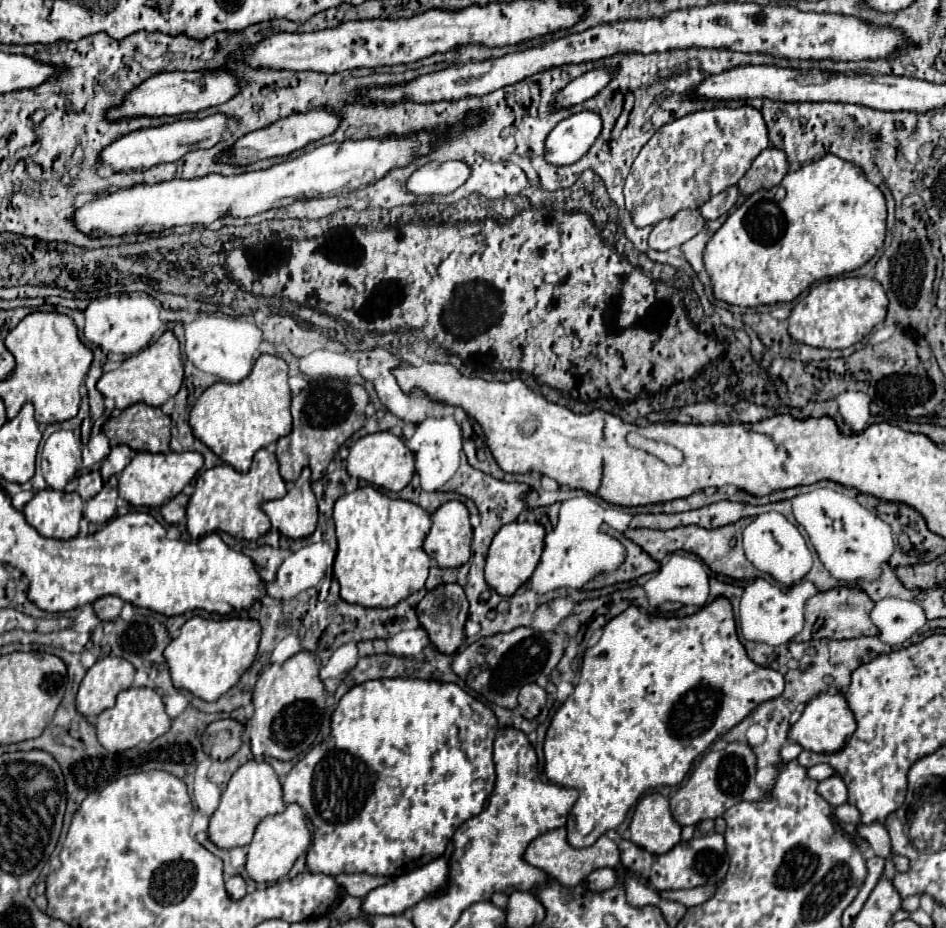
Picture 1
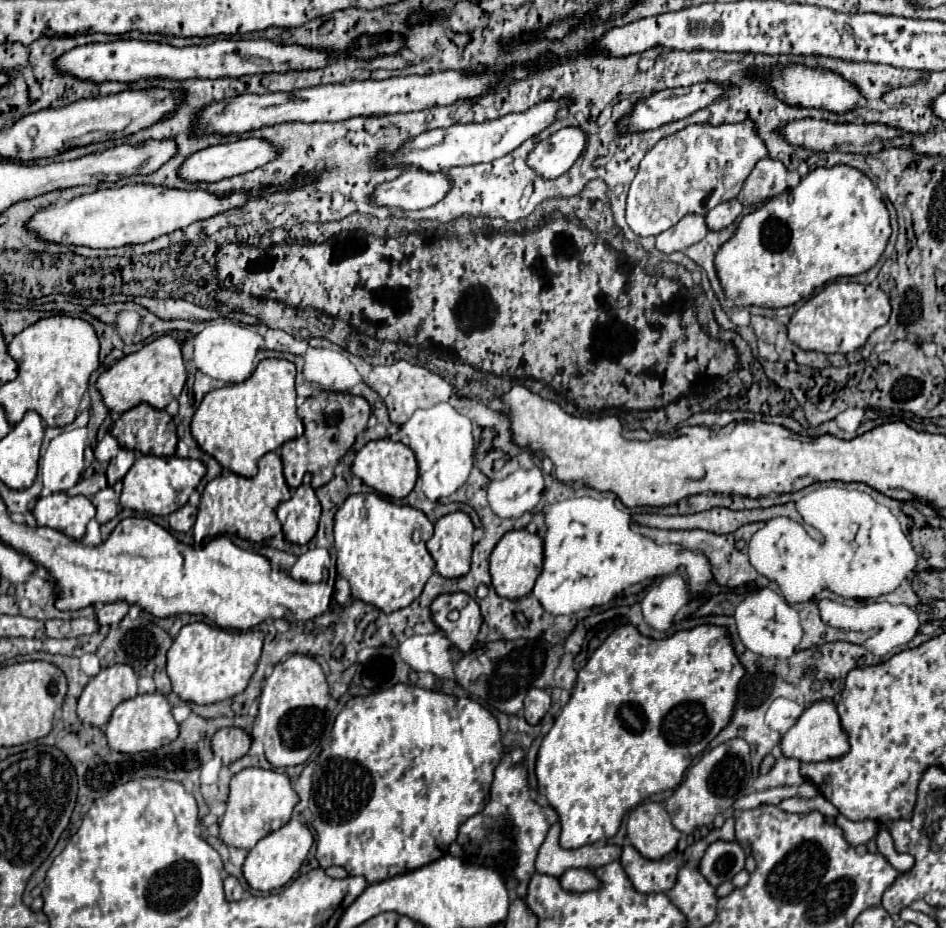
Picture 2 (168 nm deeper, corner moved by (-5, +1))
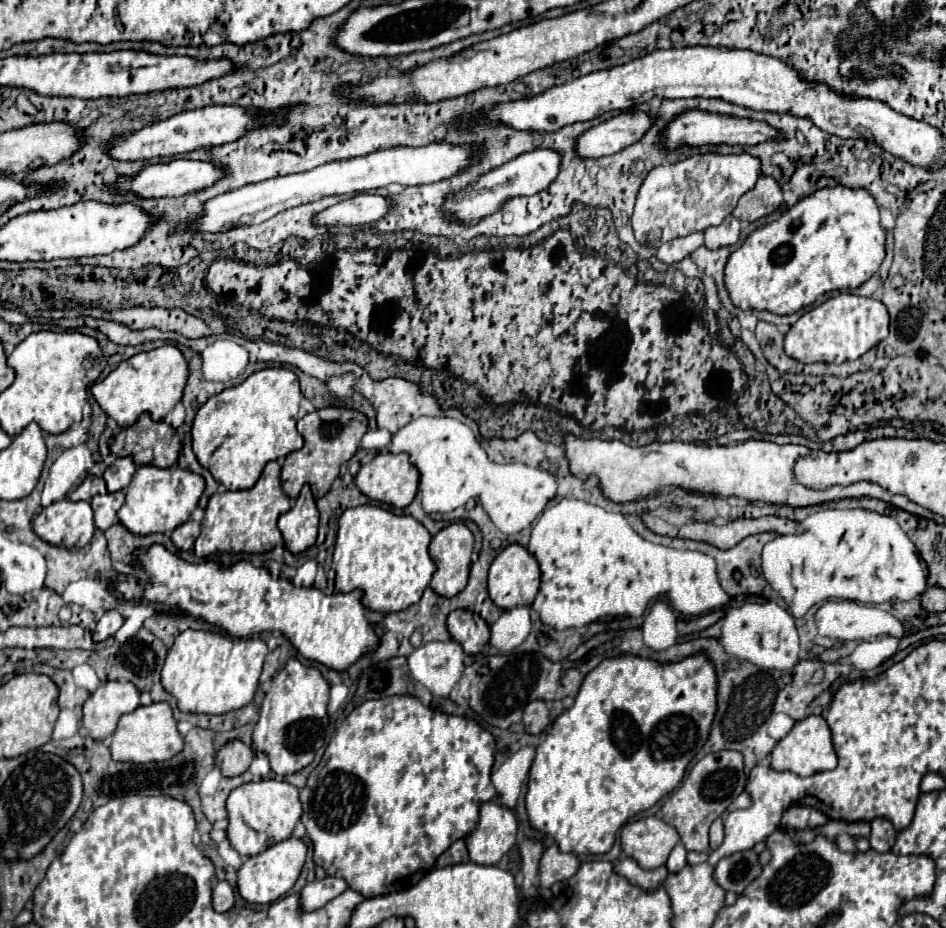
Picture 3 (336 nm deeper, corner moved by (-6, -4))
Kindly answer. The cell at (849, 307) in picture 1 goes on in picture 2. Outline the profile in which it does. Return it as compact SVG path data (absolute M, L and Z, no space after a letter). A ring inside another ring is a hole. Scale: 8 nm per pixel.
M832 282L822 292L812 296L788 324L788 338L802 350L816 350L824 354L848 354L864 346L868 336L884 326L890 318L890 300L886 292L876 286Z

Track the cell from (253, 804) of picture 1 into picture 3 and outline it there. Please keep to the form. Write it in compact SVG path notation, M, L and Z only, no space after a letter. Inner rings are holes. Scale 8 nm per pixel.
M261 779L245 783L231 791L227 799L227 813L229 813L229 827L227 839L237 849L241 857L251 857L261 853L273 843L279 843L291 837L297 819L301 817L301 801L299 791L287 781L275 779Z

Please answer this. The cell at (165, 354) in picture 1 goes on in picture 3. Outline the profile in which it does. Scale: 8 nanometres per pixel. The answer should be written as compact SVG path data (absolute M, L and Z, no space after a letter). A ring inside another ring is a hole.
M175 345L143 351L127 361L121 361L103 381L91 387L93 397L101 409L113 417L121 427L133 425L141 413L151 413L153 421L161 421L179 401L187 383L187 361Z

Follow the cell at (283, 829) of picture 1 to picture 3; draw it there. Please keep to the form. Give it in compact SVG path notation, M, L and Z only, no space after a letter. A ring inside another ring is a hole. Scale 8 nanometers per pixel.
M289 837L285 841L279 841L271 847L267 847L263 853L249 857L243 867L239 869L239 879L237 879L237 889L241 893L241 897L249 903L257 903L257 905L267 905L277 901L279 897L283 897L287 891L291 891L291 887L295 885L295 881L299 879L301 867L305 863L305 855L307 855L307 845L303 839L297 837Z

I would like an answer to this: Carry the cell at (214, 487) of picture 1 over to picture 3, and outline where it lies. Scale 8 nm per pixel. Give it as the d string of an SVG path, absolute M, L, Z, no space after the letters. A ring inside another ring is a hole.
M269 461L251 489L223 491L209 497L205 519L201 521L201 535L193 545L197 557L207 557L219 551L235 553L265 553L277 545L283 545L281 531L277 529L277 517L291 509L289 497L281 489L281 467L277 461Z

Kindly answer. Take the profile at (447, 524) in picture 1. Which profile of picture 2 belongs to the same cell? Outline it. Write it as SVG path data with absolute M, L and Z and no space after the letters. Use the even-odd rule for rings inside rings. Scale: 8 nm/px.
M464 512L446 514L434 524L434 536L426 542L426 548L440 576L460 578L470 570L472 532L472 520Z

